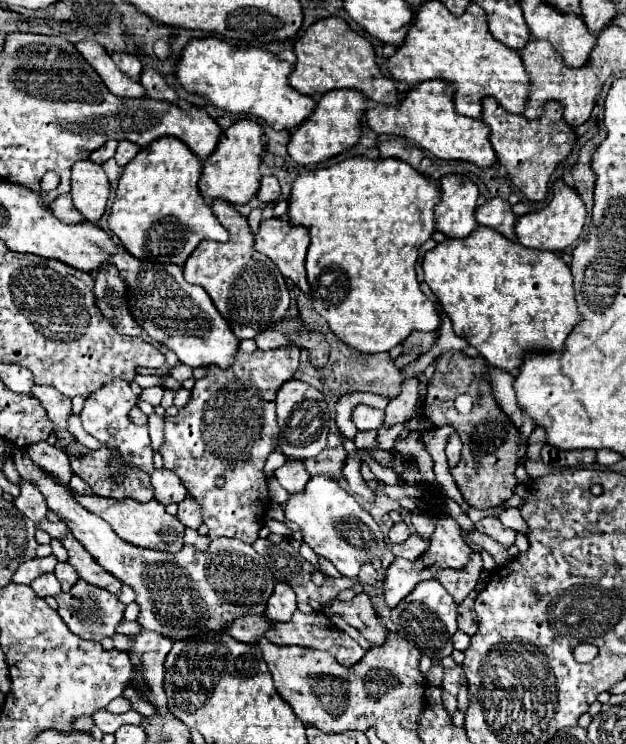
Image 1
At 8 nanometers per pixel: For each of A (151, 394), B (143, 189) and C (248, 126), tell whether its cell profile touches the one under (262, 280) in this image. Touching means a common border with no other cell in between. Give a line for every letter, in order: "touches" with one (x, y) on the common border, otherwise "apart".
A: apart
B: touches (210, 239)
C: touches (224, 200)

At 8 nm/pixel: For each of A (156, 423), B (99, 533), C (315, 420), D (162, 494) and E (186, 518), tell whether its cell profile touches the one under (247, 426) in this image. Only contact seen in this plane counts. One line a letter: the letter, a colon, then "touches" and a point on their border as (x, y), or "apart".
A: touches (163, 434)
B: touches (231, 538)
C: touches (276, 413)
D: touches (178, 478)
E: touches (199, 507)

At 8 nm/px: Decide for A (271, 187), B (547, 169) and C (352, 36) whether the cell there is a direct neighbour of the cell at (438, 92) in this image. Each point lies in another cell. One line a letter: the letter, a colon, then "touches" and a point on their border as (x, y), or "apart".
A: apart
B: touches (489, 140)
C: touches (391, 104)

